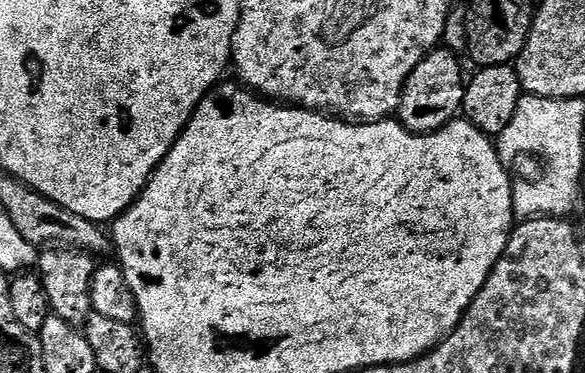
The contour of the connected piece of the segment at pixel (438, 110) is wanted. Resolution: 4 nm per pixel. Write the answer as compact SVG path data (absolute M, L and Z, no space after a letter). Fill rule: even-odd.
M439 46L422 59L420 66L412 70L402 91L402 101L396 113L397 119L410 132L438 132L462 112L462 103L468 83L462 77L462 64L457 55L445 46Z

